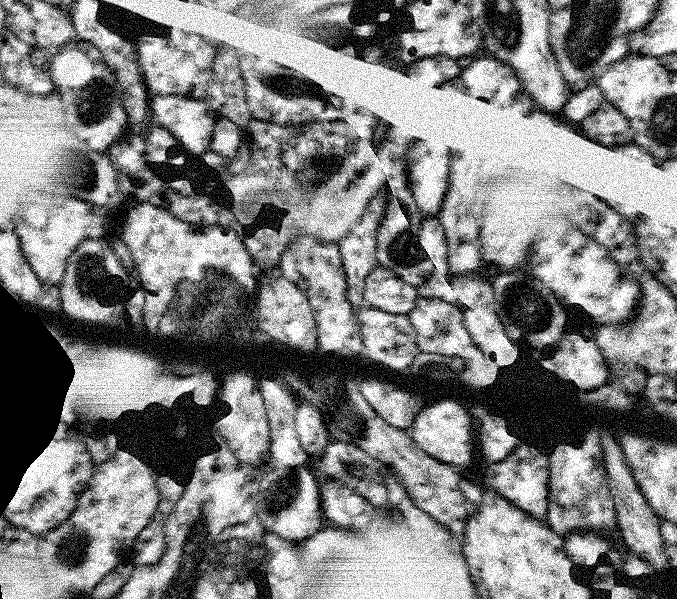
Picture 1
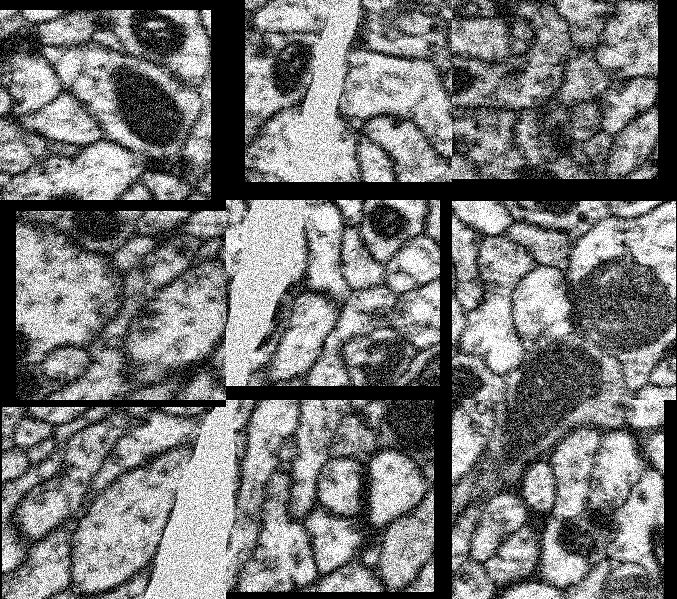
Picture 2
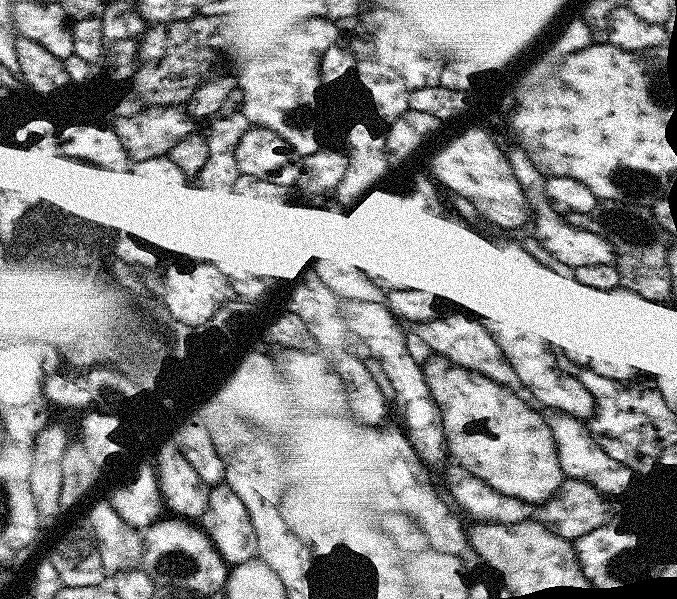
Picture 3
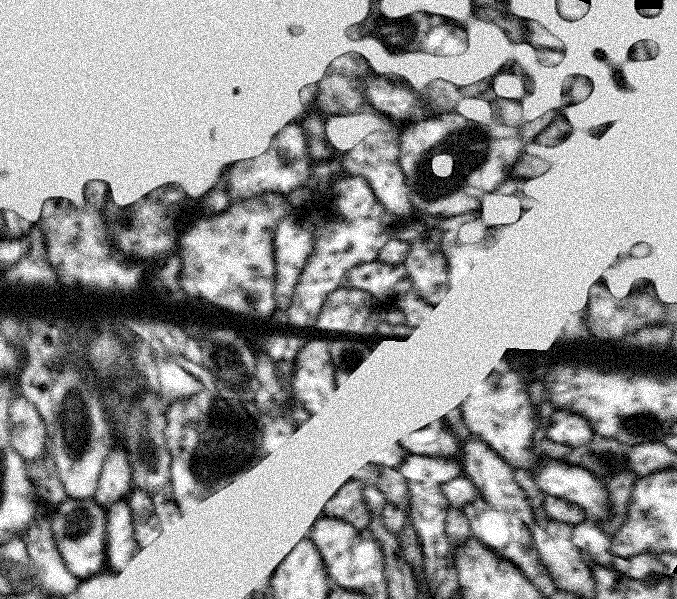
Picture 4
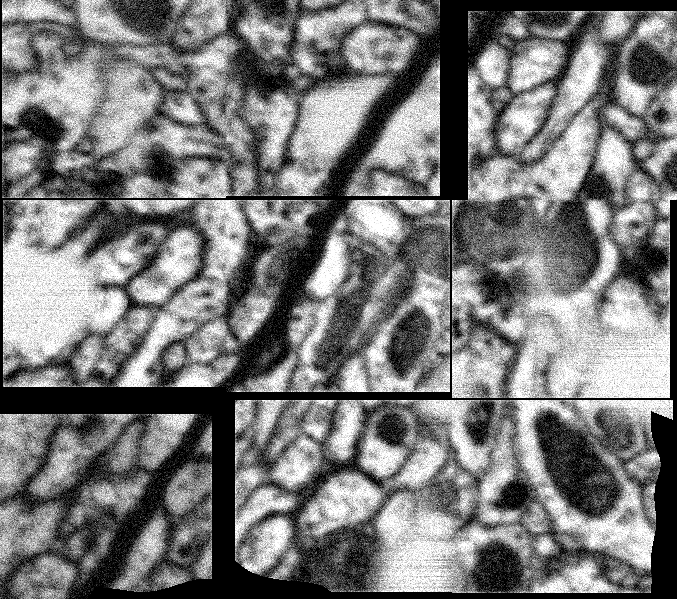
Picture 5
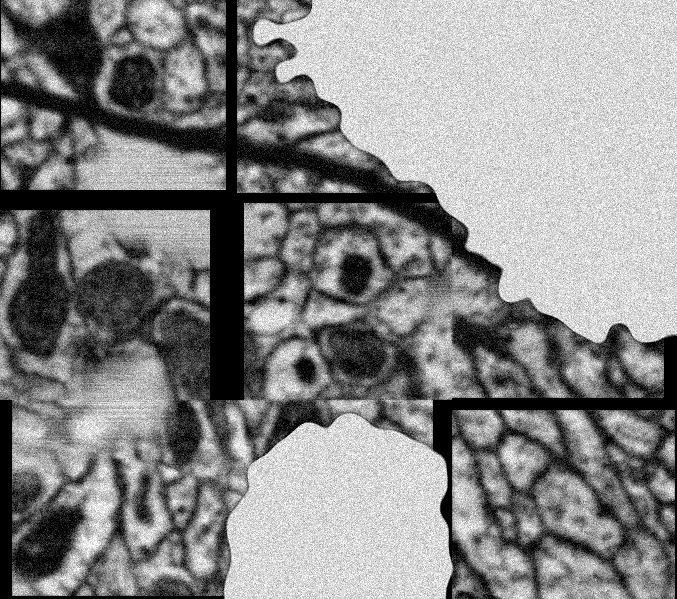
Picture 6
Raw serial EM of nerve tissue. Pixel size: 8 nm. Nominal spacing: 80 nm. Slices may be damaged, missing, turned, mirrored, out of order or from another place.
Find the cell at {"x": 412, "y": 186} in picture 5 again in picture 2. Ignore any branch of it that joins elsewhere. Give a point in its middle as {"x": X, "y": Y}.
{"x": 539, "y": 299}

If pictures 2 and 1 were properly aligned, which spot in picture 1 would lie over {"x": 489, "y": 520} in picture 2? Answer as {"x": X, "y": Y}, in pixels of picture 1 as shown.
{"x": 363, "y": 463}

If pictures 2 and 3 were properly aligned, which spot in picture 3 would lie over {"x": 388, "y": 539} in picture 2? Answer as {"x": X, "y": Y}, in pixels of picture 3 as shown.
{"x": 263, "y": 440}

